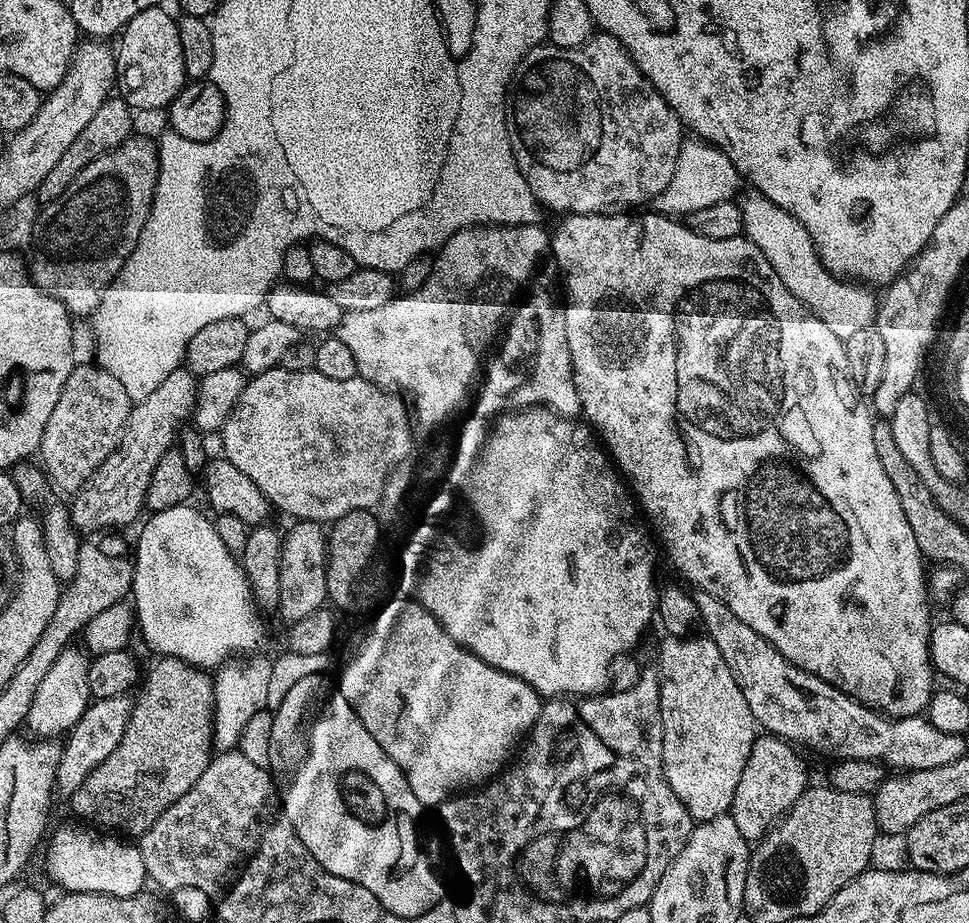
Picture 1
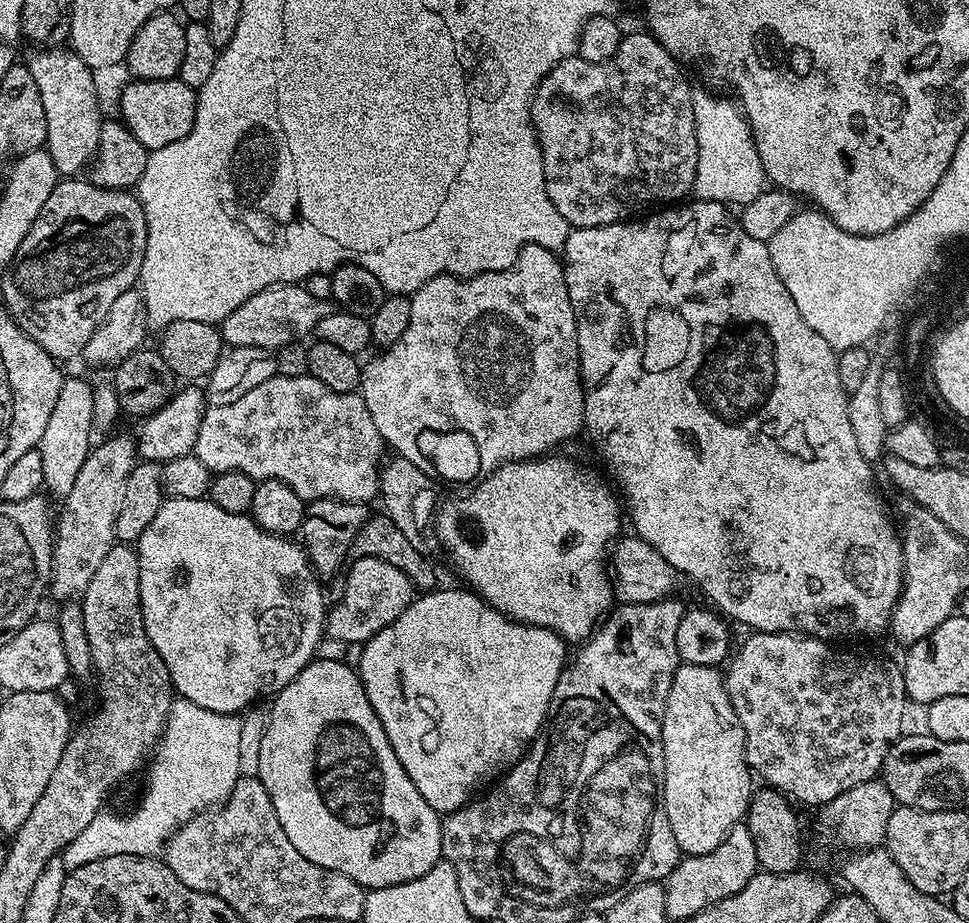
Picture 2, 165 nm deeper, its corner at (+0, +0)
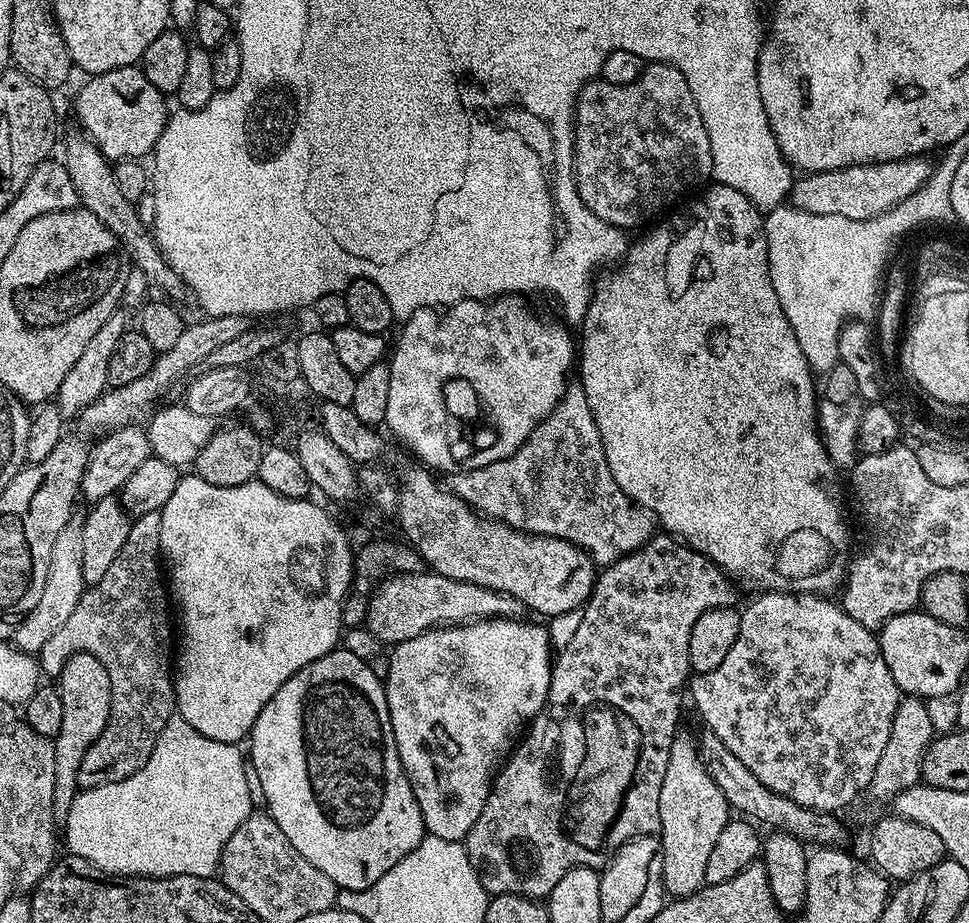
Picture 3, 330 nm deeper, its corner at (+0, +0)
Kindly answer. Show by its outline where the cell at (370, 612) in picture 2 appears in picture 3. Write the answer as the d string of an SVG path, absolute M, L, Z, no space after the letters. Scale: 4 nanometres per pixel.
M431 570L401 572L376 585L375 592L368 600L366 627L383 645L395 646L410 638L418 638L418 634L430 628L493 618L514 620L523 617L525 612L525 604L505 592L446 578Z

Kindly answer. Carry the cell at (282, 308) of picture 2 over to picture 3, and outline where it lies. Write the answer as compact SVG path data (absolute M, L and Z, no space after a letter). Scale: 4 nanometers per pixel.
M226 314L225 316L210 316L200 318L197 324L189 323L182 330L178 342L170 346L170 350L159 353L155 357L149 372L142 374L136 381L131 381L129 385L109 387L94 402L90 402L78 415L78 422L84 428L89 428L95 434L107 434L114 428L121 428L123 424L131 424L137 419L136 415L143 410L147 404L152 403L174 380L186 372L191 373L193 369L200 365L202 358L206 354L211 354L222 342L230 342L238 338L250 326L249 317L238 314Z

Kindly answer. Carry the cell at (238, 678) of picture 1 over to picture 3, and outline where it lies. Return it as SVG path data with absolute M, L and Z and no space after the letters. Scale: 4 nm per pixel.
M174 714L166 722L166 726L160 732L160 737L158 742L154 746L154 750L150 754L150 758L146 762L146 766L142 766L134 774L130 774L130 778L122 778L118 782L110 782L109 784L95 784L93 788L86 788L77 791L76 797L72 800L72 805L70 806L70 814L62 822L62 840L68 843L67 851L73 856L82 858L86 864L93 864L96 869L100 872L106 872L109 876L211 876L215 877L217 875L218 869L220 867L220 855L222 850L226 846L226 842L230 838L230 834L234 834L234 830L238 830L238 826L242 826L242 822L246 822L246 818L251 816L254 811L254 805L252 805L252 792L254 796L254 788L250 783L250 768L246 763L246 756L240 753L241 749L234 744L227 744L226 742L214 742L214 738L206 738L206 734L198 734L198 730L194 730L194 726L190 726L190 722L186 722L181 718L180 715Z

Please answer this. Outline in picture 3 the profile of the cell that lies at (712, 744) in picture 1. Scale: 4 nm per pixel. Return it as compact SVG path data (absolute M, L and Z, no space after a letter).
M677 735L670 746L670 762L666 762L666 778L662 778L660 795L660 845L662 846L662 878L669 897L692 896L703 888L706 862L714 851L714 842L722 834L722 826L730 819L730 809L722 790L710 778L708 767L700 757L697 741Z

